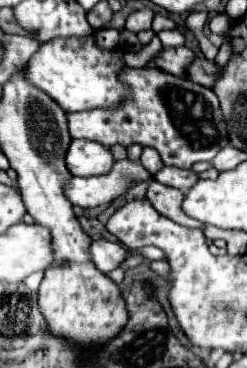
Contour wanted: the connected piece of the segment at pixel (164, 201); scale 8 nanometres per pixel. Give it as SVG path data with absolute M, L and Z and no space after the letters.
M152 182L148 186L148 192L146 192L146 198L152 202L152 206L166 218L170 218L172 222L180 224L180 226L186 226L186 228L202 228L204 224L186 216L182 212L182 200L184 200L184 194L180 190L174 190L170 186L164 186L160 182Z

